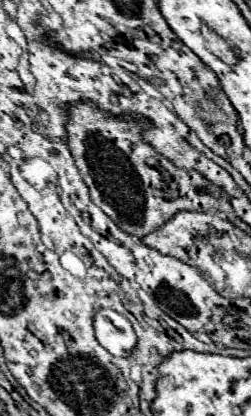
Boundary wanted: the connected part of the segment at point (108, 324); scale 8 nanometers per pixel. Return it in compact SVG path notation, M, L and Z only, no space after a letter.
M100 310L94 316L94 330L96 340L112 354L130 358L132 350L138 344L138 338L134 334L134 328L130 320L114 310Z

